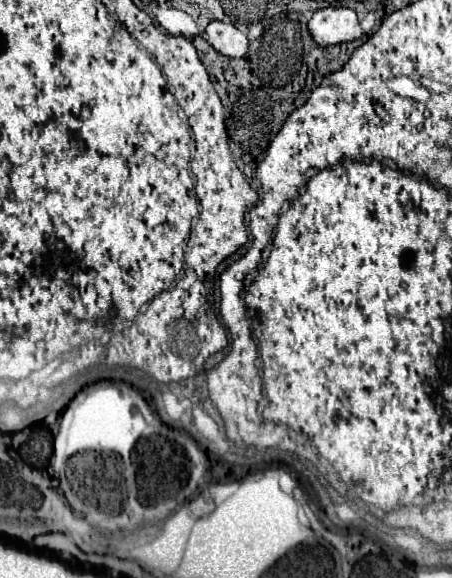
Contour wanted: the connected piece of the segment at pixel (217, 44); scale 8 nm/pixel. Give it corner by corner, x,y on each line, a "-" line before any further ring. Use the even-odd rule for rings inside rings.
213,20
205,28
205,40
223,56
241,58
247,52
247,36
239,32
233,24

